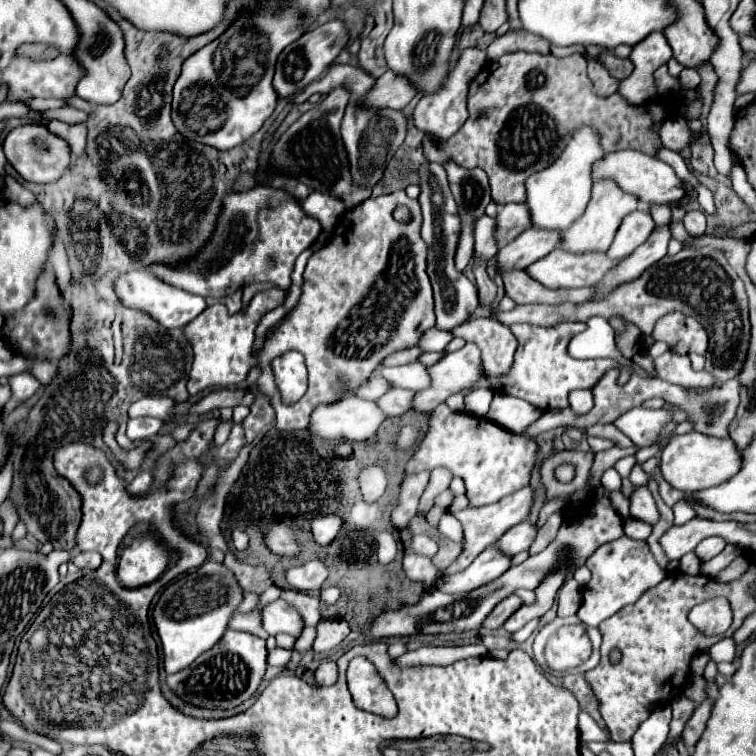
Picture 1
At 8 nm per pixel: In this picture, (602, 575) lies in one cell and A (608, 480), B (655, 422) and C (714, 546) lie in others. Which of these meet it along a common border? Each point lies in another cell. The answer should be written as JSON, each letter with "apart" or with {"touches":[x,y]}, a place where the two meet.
{"A":"apart","B":"apart","C":"apart"}

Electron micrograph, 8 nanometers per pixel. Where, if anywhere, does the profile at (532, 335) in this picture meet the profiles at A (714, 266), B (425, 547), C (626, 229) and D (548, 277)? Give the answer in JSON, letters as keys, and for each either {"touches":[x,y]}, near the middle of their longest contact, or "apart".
{"A":{"touches":[547,325]},"B":"apart","C":"apart","D":"apart"}

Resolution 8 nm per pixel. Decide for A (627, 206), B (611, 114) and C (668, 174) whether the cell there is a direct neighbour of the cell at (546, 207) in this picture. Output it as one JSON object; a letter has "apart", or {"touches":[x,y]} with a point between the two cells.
{"A":{"touches":[584,209]},"B":{"touches":[562,151]},"C":{"touches":[593,166]}}

